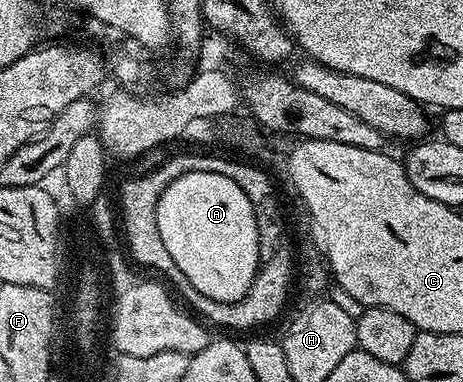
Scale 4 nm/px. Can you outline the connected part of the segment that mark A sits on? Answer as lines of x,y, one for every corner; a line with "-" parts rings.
204,170
182,174
175,181
175,186
163,197
160,226
163,239
171,254
174,254
177,268
181,268
185,276
189,276
189,284
193,284
197,292
218,302
240,302
249,292
261,265
259,225
255,219
253,204
249,204
249,196
245,196
245,192
241,192
239,185
229,180
229,176

